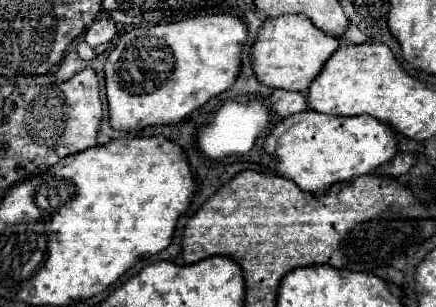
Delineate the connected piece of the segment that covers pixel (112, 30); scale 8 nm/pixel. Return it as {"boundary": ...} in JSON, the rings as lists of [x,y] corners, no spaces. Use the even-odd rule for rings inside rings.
{"boundary":[[[102,17],[102,19],[96,19],[96,21],[88,27],[84,39],[86,39],[86,43],[88,43],[90,47],[96,47],[96,45],[100,45],[100,43],[108,43],[114,35],[116,35],[116,25],[114,25],[114,21]]]}

